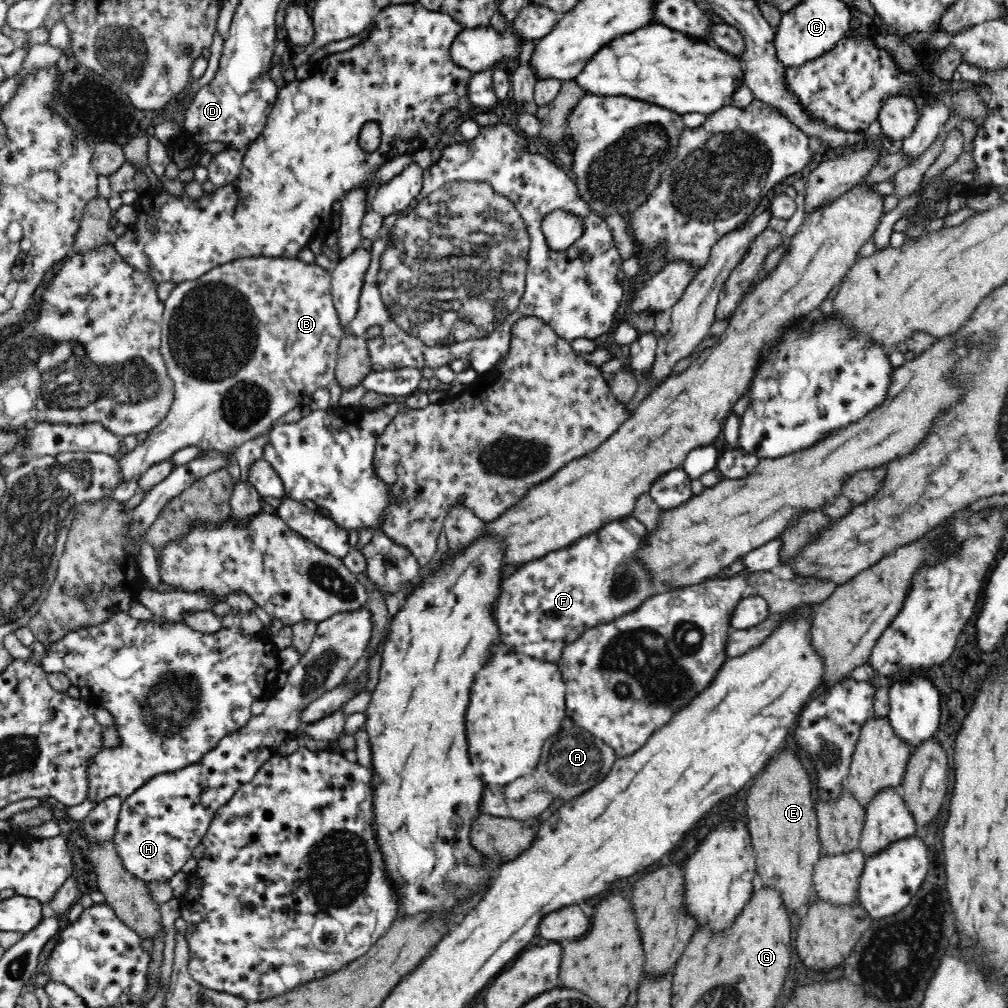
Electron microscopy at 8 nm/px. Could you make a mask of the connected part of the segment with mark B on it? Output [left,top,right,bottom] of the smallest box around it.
[120,258,344,480]

